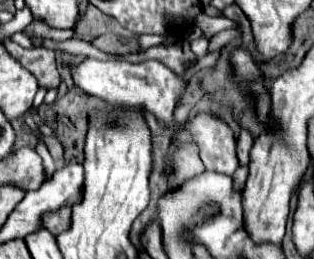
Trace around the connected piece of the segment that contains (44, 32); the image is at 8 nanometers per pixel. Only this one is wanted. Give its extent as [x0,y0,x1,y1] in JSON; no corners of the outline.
[23,22,73,42]

